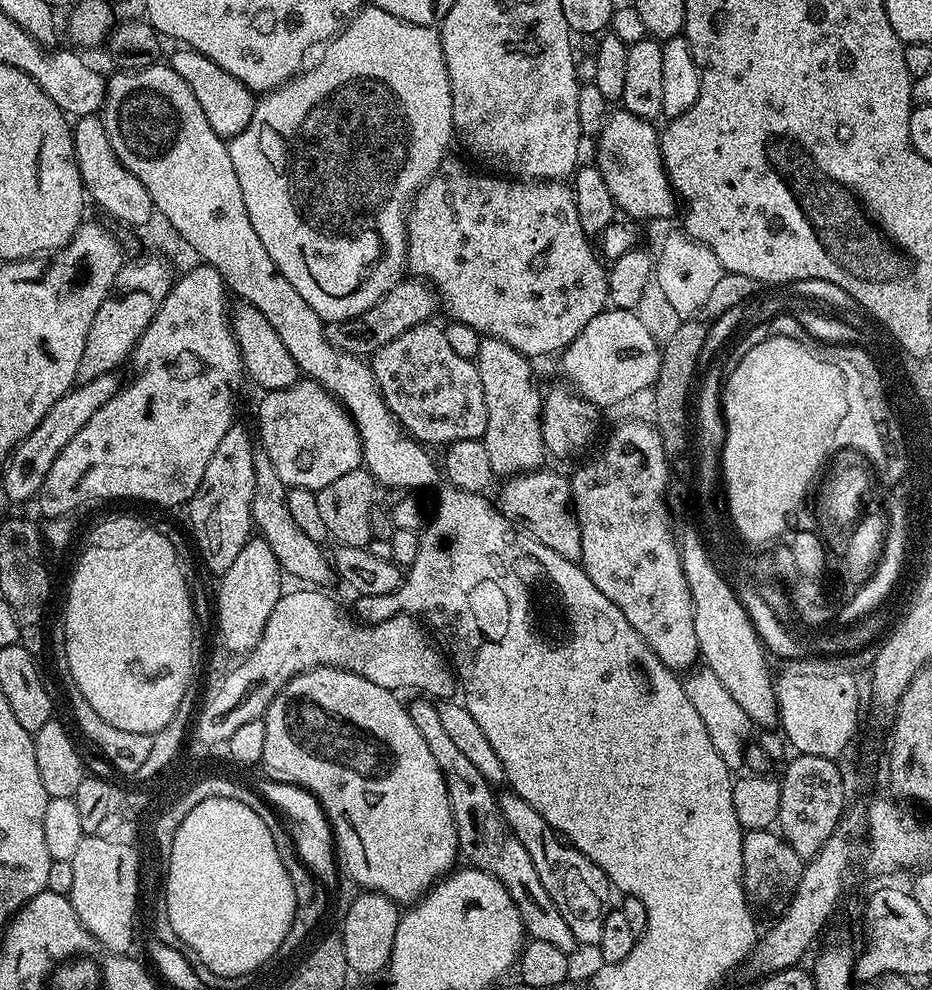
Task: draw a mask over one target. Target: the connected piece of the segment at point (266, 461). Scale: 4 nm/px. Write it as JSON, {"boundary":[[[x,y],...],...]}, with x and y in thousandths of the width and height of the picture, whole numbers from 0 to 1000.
{"boundary":[[[276,456],[273,461],[273,501],[270,507],[270,527],[274,536],[289,549],[294,561],[300,569],[300,574],[305,580],[314,582],[322,586],[326,592],[352,592],[358,586],[358,574],[348,563],[344,551],[335,543],[328,543],[328,539],[315,528],[315,522],[311,520],[311,515],[307,508],[309,503],[309,493],[298,483],[298,475],[294,475],[294,467],[282,457]]]}

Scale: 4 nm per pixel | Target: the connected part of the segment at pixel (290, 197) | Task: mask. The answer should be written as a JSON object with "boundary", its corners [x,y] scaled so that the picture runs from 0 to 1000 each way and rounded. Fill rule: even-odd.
{"boundary":[[[392,7],[382,13],[364,33],[356,37],[347,49],[348,58],[329,71],[313,78],[308,85],[278,98],[268,127],[258,137],[250,137],[244,142],[247,164],[251,164],[251,176],[255,176],[255,188],[260,188],[260,204],[264,204],[264,216],[273,228],[273,236],[281,240],[285,257],[294,261],[294,269],[333,305],[333,309],[343,318],[343,322],[370,323],[380,321],[397,309],[401,309],[410,300],[429,286],[436,275],[438,265],[438,224],[436,215],[442,201],[451,189],[473,173],[479,161],[476,153],[481,144],[486,144],[485,96],[483,79],[479,71],[479,59],[474,55],[474,42],[471,31],[458,24],[441,24],[414,14],[414,10]]]}

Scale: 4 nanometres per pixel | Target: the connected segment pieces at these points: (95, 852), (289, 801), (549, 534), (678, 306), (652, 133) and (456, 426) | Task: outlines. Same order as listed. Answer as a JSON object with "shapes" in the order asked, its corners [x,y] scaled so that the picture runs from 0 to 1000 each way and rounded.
{"shapes":[[[[94,842],[84,852],[84,859],[76,868],[79,875],[79,895],[75,906],[79,915],[79,923],[101,943],[104,955],[111,956],[115,961],[133,964],[142,958],[144,951],[138,946],[142,940],[142,912],[145,899],[152,897],[151,866],[137,853],[128,853],[124,848],[115,848],[112,842]]],[[[295,786],[286,787],[279,788],[276,792],[273,792],[274,799],[279,801],[283,808],[311,831],[313,848],[317,851],[317,857],[321,861],[322,869],[334,878],[336,885],[344,893],[355,897],[363,887],[361,883],[361,877],[363,881],[363,871],[358,858],[355,832],[348,821],[348,817],[326,796],[322,796],[317,792],[308,792]]],[[[576,475],[574,477],[559,477],[557,481],[546,481],[540,486],[536,493],[536,505],[534,512],[538,517],[544,519],[550,526],[562,529],[561,536],[565,540],[572,541],[582,552],[590,552],[594,560],[603,560],[603,564],[608,566],[621,567],[624,560],[624,539],[618,526],[618,518],[614,516],[614,490],[611,482],[600,481],[597,477],[584,477]]],[[[730,232],[714,238],[702,267],[702,285],[705,294],[717,302],[731,324],[738,324],[750,318],[776,276],[769,258],[756,246],[740,241],[737,235]]],[[[668,111],[658,112],[644,132],[639,145],[637,168],[650,180],[650,188],[662,211],[671,219],[682,222],[712,222],[727,214],[727,199],[717,183],[708,155],[705,126]]],[[[471,326],[450,327],[444,329],[444,333],[436,333],[436,337],[427,337],[423,345],[414,345],[414,349],[410,349],[410,354],[398,361],[397,367],[414,410],[443,444],[456,451],[480,451],[518,441],[521,434],[521,398],[517,398],[517,382],[513,382],[510,367],[495,362],[483,351],[483,345],[479,345],[479,337]]]]}

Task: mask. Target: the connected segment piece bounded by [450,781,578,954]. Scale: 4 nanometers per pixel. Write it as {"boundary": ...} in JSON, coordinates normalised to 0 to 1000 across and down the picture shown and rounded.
{"boundary":[[[525,789],[520,792],[506,792],[506,796],[498,796],[498,792],[494,792],[494,800],[498,800],[498,804],[483,804],[483,810],[487,822],[490,856],[495,864],[500,865],[499,870],[534,886],[543,895],[552,913],[556,915],[557,925],[570,948],[593,953],[599,960],[611,964],[617,963],[616,960],[619,961],[620,955],[615,940],[582,894],[569,863],[561,858],[560,851],[539,825],[535,807],[528,793]]]}

